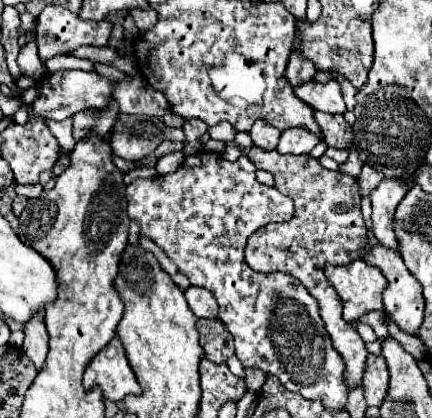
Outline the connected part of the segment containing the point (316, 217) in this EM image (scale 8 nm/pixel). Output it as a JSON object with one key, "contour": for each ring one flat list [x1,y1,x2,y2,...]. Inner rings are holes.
{"contour":[[252,146,250,152,248,152,248,158,254,162,256,168,262,168,266,172,270,172,274,176,274,186,288,198,294,200,294,218,286,224,266,224,262,228,258,228,246,242,246,262,248,266,252,266,252,270,256,272,262,272,262,274,270,274,270,272,284,272,284,274,290,274,294,278,298,278,306,290,316,298,318,302,318,308,320,308,320,316,322,316,322,322,326,326,326,332,332,340,332,346,334,350,342,356,346,368,344,368,344,382,346,386,352,390,352,388,358,388,362,384,362,374,364,374,364,368,366,368,366,346,360,338,360,334,356,332,356,328,348,322,342,320,342,304,340,304,340,298,336,294,336,290,328,284,326,276,324,276,324,268,328,264,332,266,346,266,348,262,354,262,360,258,360,250,366,246,368,242,368,232,366,232,366,226,364,226,364,220,362,220,362,212,360,212,360,192,358,192,358,182,356,178,348,176,348,174,342,174,342,172,330,172,326,168,320,166,320,162,308,154,302,154,302,156,288,156,288,154,280,154,276,150,272,152,264,152,264,150,258,150,258,146]]}

